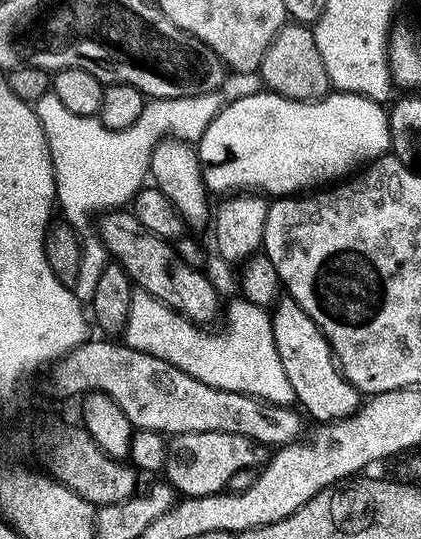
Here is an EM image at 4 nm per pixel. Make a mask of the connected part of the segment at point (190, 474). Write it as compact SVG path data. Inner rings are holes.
M221 431L204 433L180 433L170 438L167 446L165 481L183 497L204 497L224 492L227 485L242 469L254 470L265 461L264 446L245 435L233 435ZM264 453L264 457L263 457ZM255 465L255 466L254 466Z

